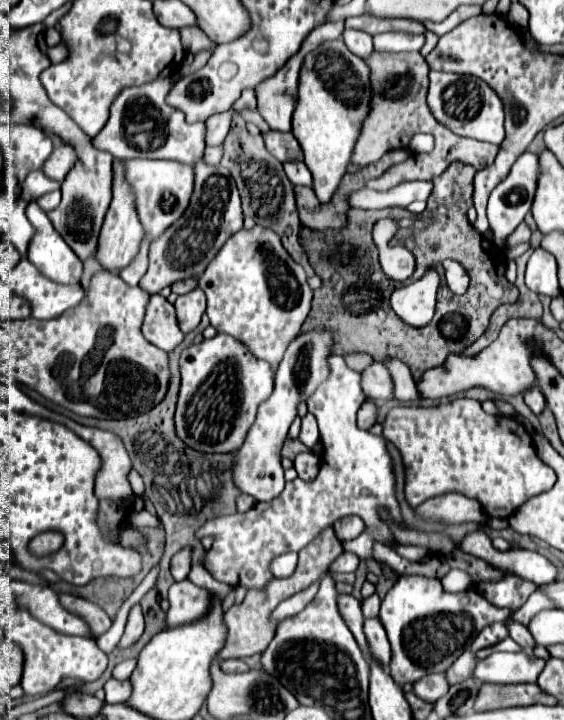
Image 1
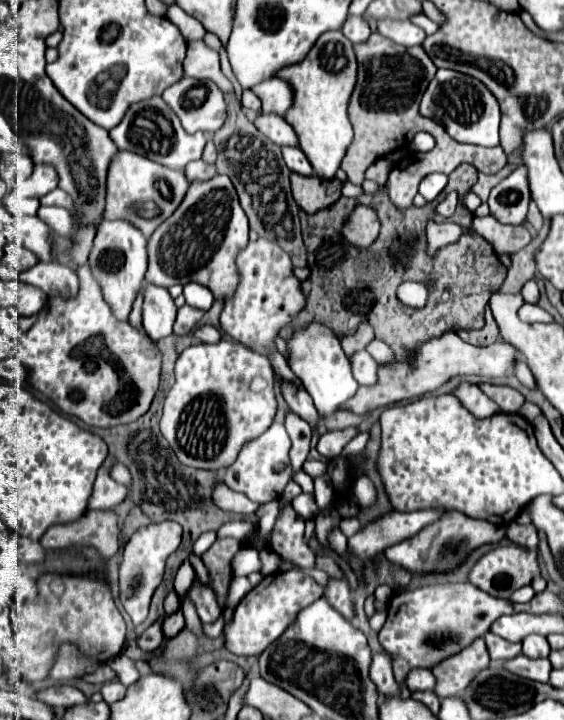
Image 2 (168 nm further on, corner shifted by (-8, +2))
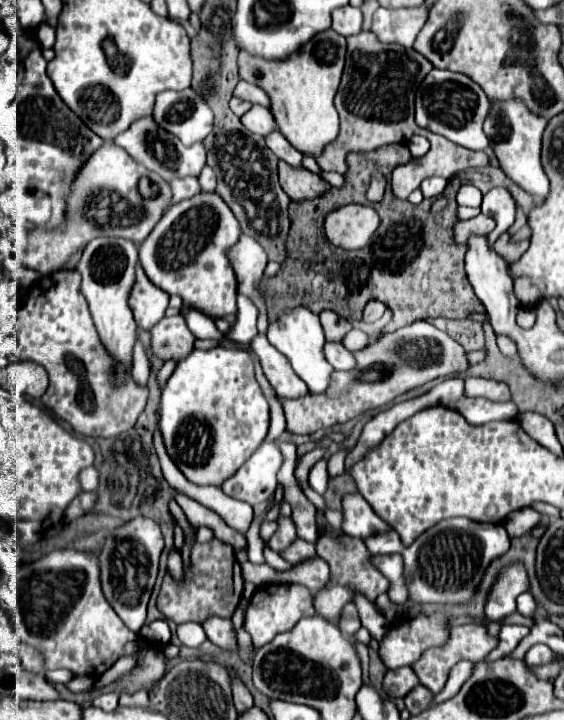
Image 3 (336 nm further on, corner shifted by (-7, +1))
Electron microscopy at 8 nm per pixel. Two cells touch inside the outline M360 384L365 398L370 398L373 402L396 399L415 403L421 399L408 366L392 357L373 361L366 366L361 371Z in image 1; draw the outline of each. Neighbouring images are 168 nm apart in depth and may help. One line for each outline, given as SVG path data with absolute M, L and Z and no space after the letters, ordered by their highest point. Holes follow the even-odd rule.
M392 357L381 360L390 373L393 383L394 399L402 402L415 403L421 399L416 389L416 381L412 379L412 373L406 364Z
M373 361L361 371L360 384L365 398L370 398L373 402L394 399L390 373L381 361Z

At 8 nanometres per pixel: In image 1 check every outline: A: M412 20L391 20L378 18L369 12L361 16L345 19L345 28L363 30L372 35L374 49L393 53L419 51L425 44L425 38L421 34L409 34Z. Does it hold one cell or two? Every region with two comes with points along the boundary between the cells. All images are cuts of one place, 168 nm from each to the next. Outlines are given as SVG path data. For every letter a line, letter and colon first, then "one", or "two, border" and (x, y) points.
A: two, border (407, 32), (391, 30), (381, 31), (372, 35)

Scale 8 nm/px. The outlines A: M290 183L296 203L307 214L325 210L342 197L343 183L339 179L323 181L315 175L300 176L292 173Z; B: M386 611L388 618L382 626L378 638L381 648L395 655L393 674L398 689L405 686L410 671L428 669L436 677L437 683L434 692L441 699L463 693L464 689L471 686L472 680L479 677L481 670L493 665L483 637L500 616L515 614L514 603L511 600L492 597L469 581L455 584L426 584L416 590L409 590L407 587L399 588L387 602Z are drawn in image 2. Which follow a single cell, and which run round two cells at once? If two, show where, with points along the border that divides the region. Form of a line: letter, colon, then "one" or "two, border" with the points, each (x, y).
A: one
B: two, border (482, 637), (476, 637), (458, 653), (443, 659), (430, 669)

